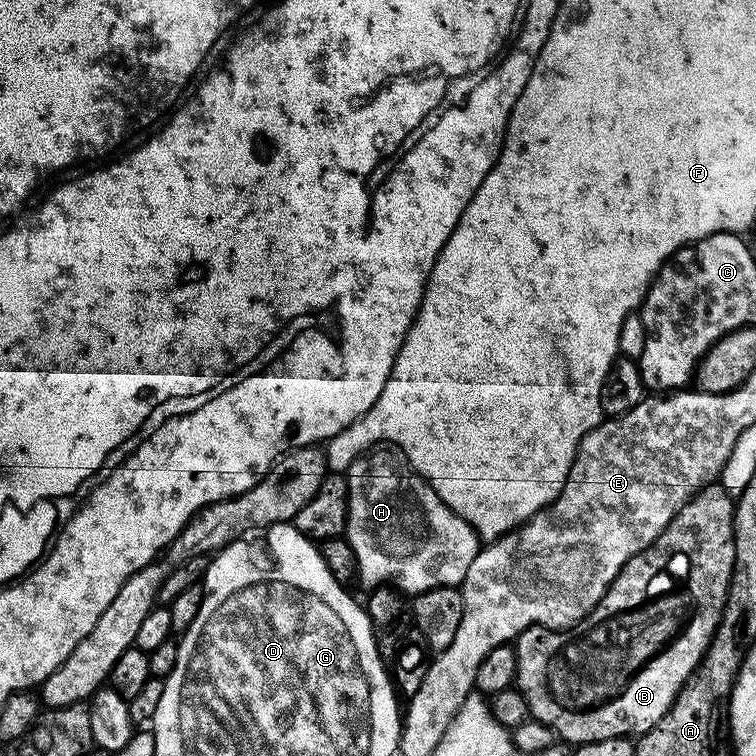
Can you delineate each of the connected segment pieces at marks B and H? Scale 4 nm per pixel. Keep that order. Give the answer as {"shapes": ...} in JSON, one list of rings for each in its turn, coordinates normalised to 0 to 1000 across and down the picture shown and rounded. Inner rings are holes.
{"shapes":[[[[951,639],[938,640],[935,646],[927,646],[915,660],[902,668],[897,680],[892,680],[892,685],[881,696],[877,706],[853,730],[847,730],[839,738],[833,738],[833,743],[828,743],[828,749],[823,749],[820,761],[812,765],[810,776],[799,787],[791,806],[791,813],[779,815],[771,827],[771,831],[774,829],[772,836],[767,836],[762,841],[763,832],[761,829],[731,833],[720,831],[716,825],[706,825],[683,843],[680,848],[683,860],[683,903],[680,910],[694,925],[700,948],[722,959],[730,968],[731,975],[739,976],[753,987],[779,984],[813,974],[836,976],[843,971],[857,968],[884,943],[886,934],[894,927],[894,919],[909,905],[915,889],[926,880],[926,872],[934,865],[934,860],[944,844],[944,833],[952,827],[952,819],[958,811],[970,749],[971,661]]],[[[508,590],[499,591],[496,595],[488,595],[480,603],[472,603],[471,610],[460,618],[458,628],[460,631],[460,696],[458,700],[458,713],[460,713],[463,722],[468,728],[475,771],[481,771],[487,780],[513,774],[534,786],[562,783],[570,778],[595,778],[612,774],[616,765],[616,754],[622,754],[622,743],[627,743],[630,731],[638,724],[638,716],[631,709],[630,700],[619,694],[610,683],[602,683],[582,663],[574,647],[542,618],[540,610],[534,607],[528,597],[515,595]]]]}

